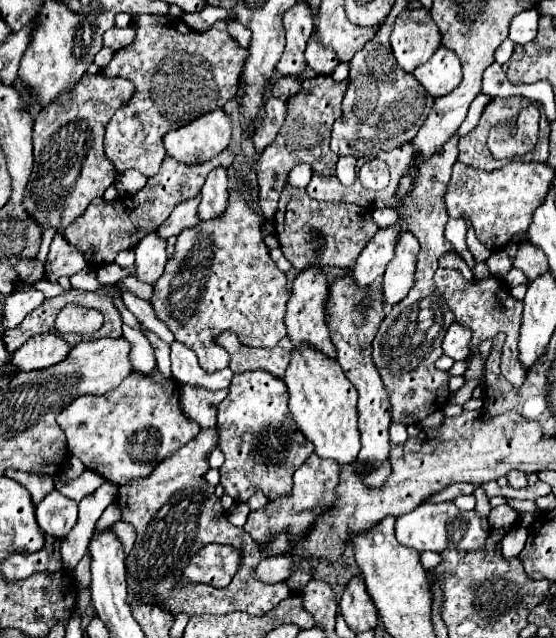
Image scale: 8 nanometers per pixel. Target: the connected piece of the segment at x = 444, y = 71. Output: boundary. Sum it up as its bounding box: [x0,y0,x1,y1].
[412,47,462,97]

